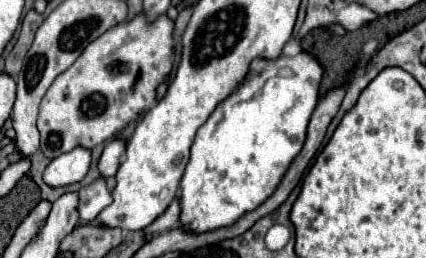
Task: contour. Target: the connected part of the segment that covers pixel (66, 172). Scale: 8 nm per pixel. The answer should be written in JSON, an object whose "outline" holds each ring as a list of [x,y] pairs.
{"outline":[[[77,147],[77,149],[69,151],[69,153],[63,153],[63,155],[55,157],[49,163],[49,167],[45,169],[43,179],[45,179],[45,183],[49,183],[53,187],[71,185],[71,183],[81,181],[87,175],[89,165],[91,165],[89,149]]]}

